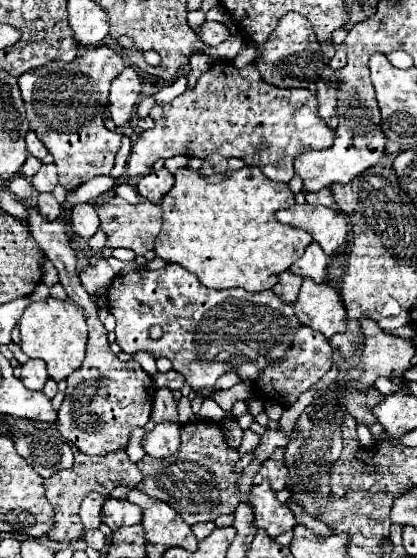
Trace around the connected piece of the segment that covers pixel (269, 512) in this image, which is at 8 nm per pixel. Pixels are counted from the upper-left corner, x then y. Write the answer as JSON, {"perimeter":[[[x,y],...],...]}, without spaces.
{"perimeter":[[[267,481],[251,487],[249,505],[253,509],[255,527],[265,529],[269,537],[277,537],[297,525],[291,509],[275,497],[275,491],[271,491]]]}

